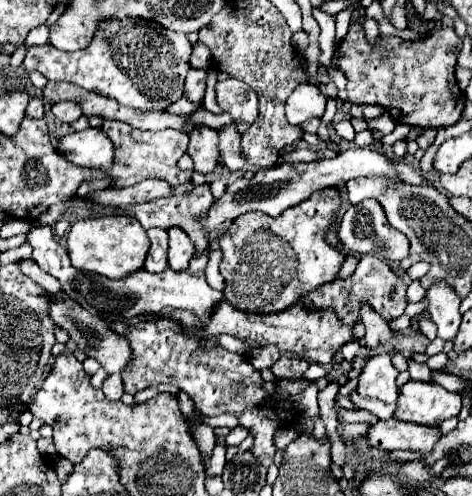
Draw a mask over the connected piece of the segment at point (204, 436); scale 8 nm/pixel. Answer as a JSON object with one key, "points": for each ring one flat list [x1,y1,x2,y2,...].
{"points":[[192,424,192,436,196,436,198,448,202,452,202,460,204,464,208,462,212,448,214,448,214,432,210,426,200,426,200,424]]}

